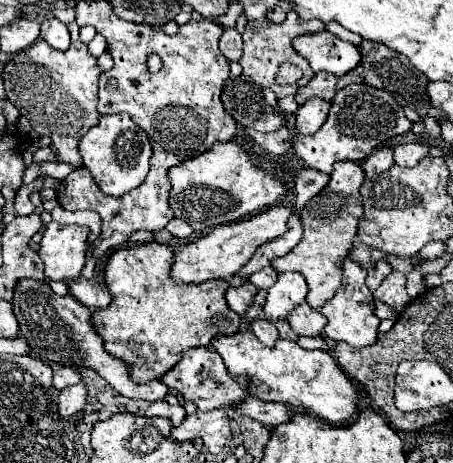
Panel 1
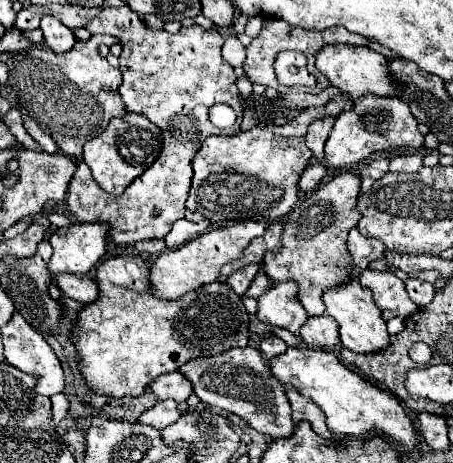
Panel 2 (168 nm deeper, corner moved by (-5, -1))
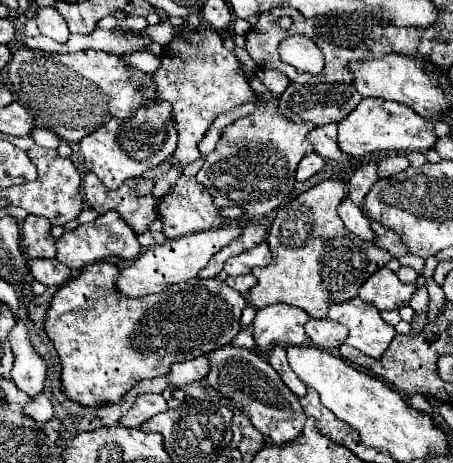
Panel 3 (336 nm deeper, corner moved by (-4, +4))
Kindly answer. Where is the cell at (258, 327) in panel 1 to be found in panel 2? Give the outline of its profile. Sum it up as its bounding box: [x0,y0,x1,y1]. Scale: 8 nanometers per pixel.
[261,336,288,360]

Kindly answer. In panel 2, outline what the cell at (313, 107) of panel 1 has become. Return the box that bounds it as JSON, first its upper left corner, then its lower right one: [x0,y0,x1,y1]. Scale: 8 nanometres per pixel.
[305,118,335,160]

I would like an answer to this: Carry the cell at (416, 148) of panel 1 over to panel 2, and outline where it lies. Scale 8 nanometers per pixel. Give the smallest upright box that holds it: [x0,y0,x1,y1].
[389,154,421,172]

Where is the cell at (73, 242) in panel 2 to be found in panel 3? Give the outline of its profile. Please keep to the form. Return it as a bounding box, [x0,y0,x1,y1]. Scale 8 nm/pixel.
[56,211,142,269]

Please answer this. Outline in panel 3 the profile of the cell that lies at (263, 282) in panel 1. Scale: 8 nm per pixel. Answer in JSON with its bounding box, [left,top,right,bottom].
[226,273,256,295]

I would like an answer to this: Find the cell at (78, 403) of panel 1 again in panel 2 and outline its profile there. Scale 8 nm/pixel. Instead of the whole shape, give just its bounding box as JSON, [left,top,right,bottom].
[51,394,69,426]

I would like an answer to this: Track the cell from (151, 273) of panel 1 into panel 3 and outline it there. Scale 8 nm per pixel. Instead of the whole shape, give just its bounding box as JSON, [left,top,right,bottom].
[44,263,244,405]

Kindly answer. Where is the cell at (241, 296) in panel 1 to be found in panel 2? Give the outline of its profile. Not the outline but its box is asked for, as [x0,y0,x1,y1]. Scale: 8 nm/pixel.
[227,264,261,296]

